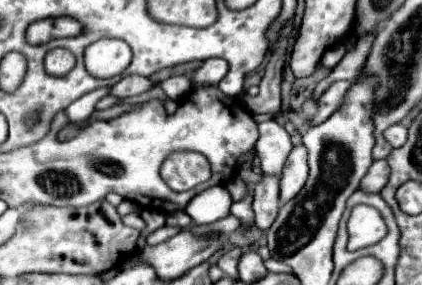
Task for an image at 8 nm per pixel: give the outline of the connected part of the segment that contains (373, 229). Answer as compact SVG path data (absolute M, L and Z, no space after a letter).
M356 205L348 219L348 249L364 249L378 243L386 235L386 223L378 209L370 205Z

